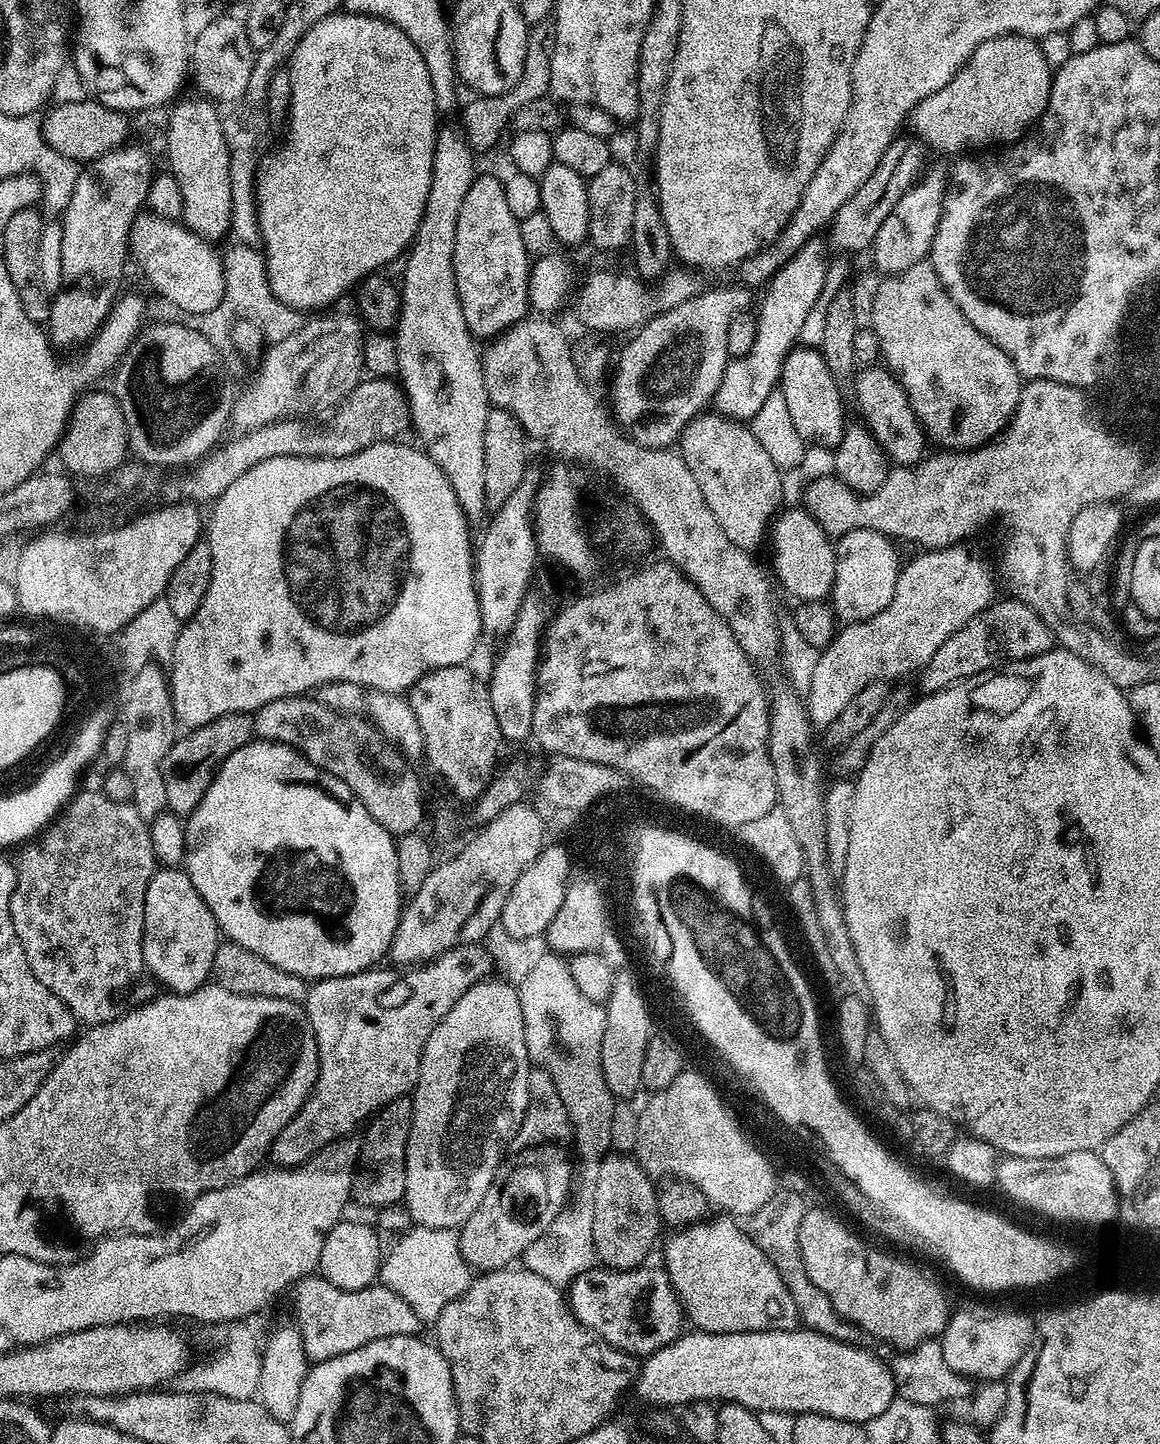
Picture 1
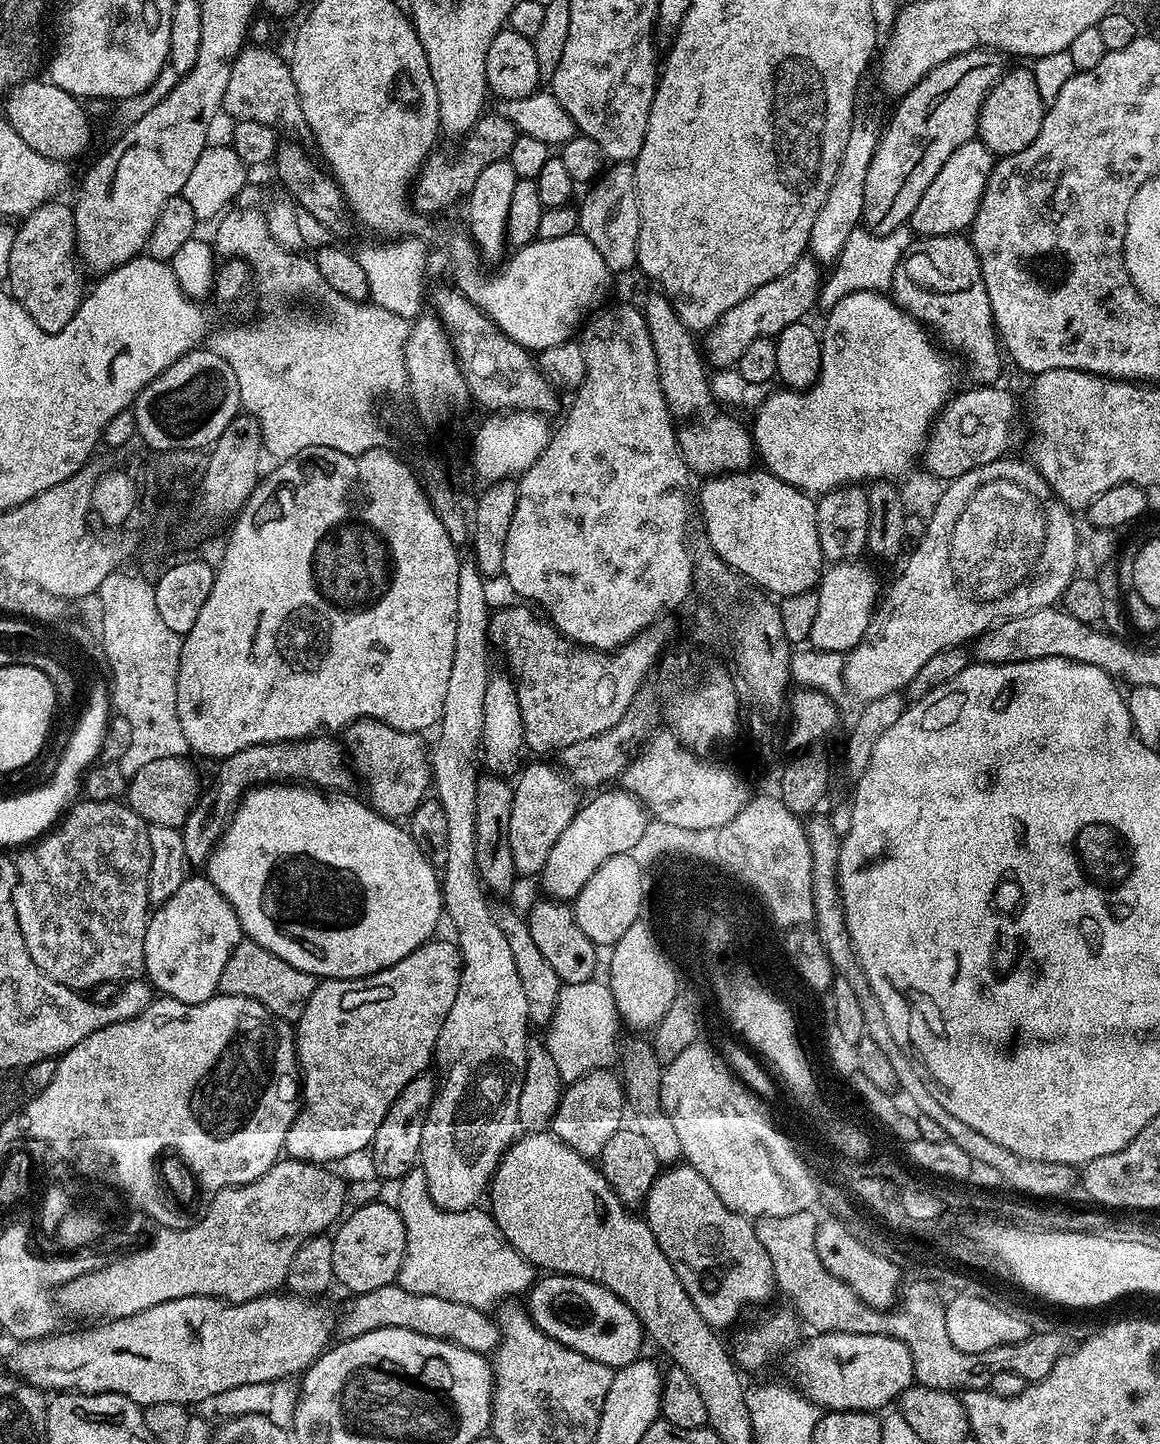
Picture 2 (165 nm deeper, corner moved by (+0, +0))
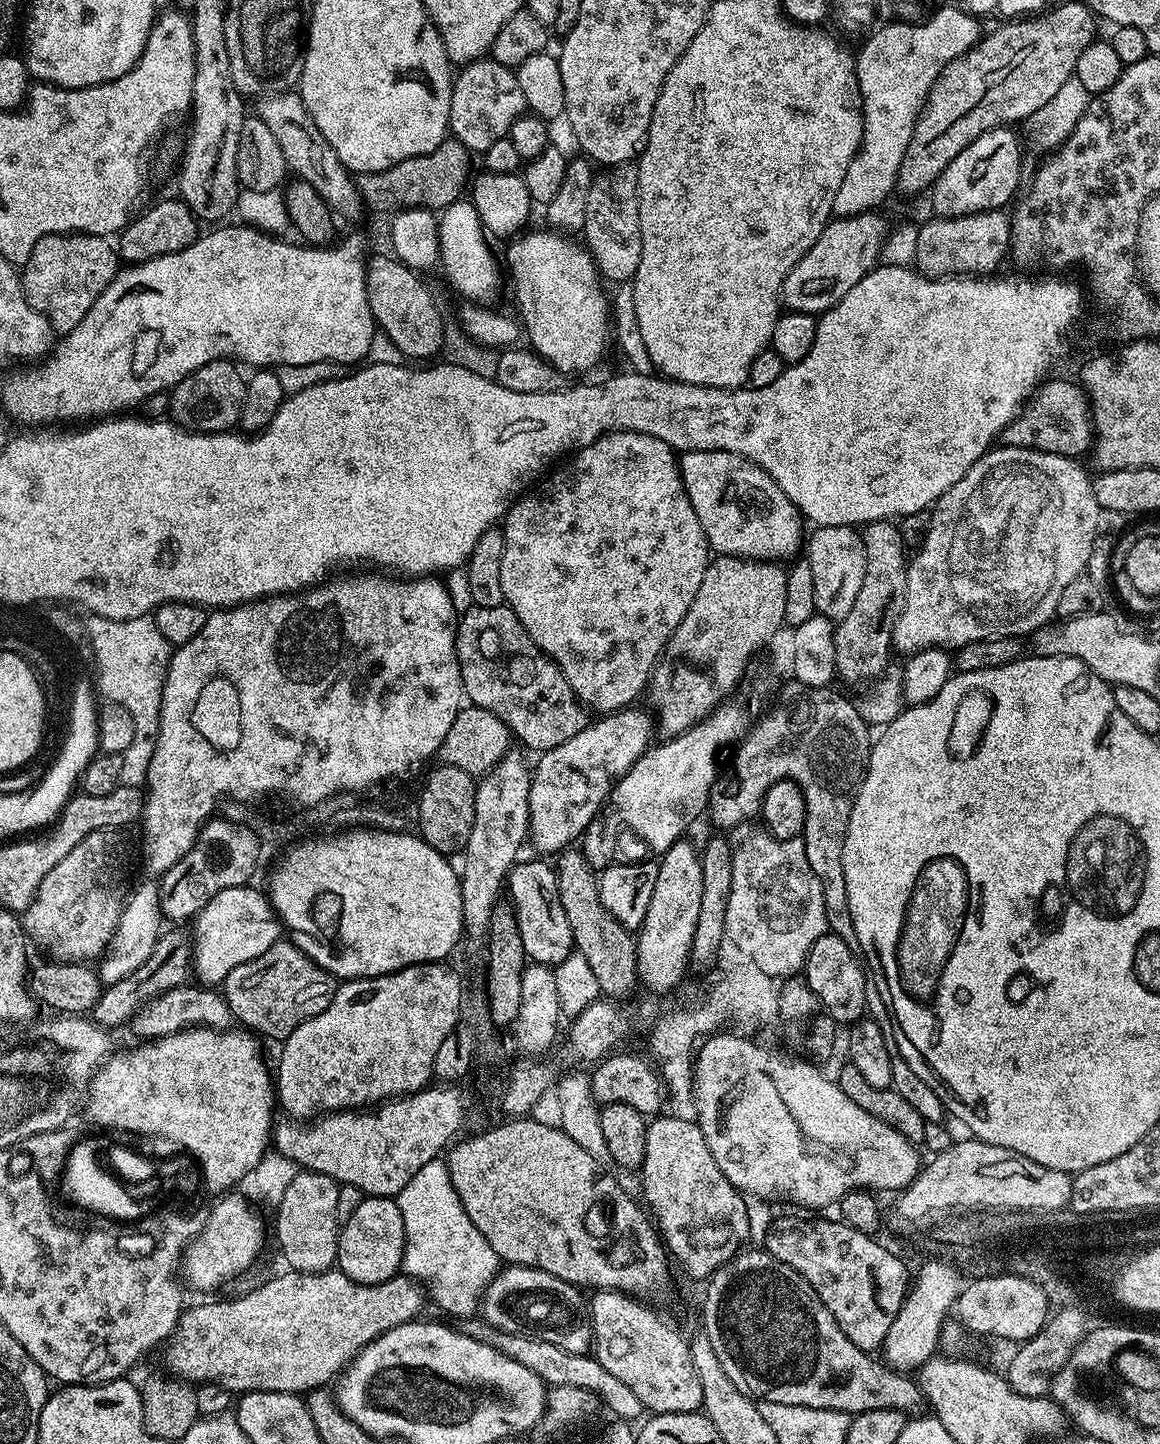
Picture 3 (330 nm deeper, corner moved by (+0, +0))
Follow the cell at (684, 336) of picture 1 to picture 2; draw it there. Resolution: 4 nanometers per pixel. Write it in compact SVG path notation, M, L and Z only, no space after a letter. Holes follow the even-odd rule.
M801 258L793 268L786 270L786 274L766 282L766 286L758 286L758 290L742 298L738 306L726 310L723 318L709 328L703 337L702 352L707 363L716 370L733 367L742 358L742 350L746 350L746 346L750 346L754 338L775 338L782 330L786 330L786 326L801 323L807 317L804 315L812 307L817 307L822 285L820 272L821 265L817 264L815 259Z

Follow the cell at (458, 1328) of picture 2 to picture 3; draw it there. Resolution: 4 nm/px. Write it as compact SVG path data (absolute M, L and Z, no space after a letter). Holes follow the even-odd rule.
M480 1318L465 1319L462 1330L470 1338L486 1342L490 1346L494 1346L494 1350L514 1358L514 1362L522 1362L526 1366L526 1370L534 1370L536 1374L541 1376L545 1385L552 1388L581 1388L587 1392L593 1392L597 1401L603 1407L605 1404L616 1415L614 1417L619 1418L621 1421L636 1422L645 1415L645 1406L642 1402L638 1402L634 1390L630 1390L630 1386L626 1386L621 1380L614 1378L614 1374L610 1374L610 1370L606 1370L606 1366L602 1366L602 1362L598 1362L595 1355L574 1354L562 1350L550 1342L542 1342L538 1338L530 1338L513 1332L503 1332L490 1327Z

